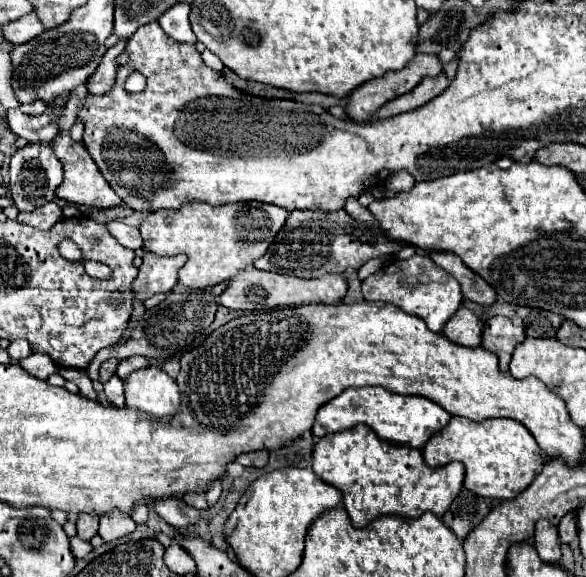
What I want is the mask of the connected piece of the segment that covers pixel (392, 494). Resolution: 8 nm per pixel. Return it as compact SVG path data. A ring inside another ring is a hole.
M366 424L320 438L314 446L314 472L342 492L344 506L356 528L364 528L386 514L420 518L424 512L432 512L442 516L460 494L464 480L462 462L430 468L418 448L380 440Z

